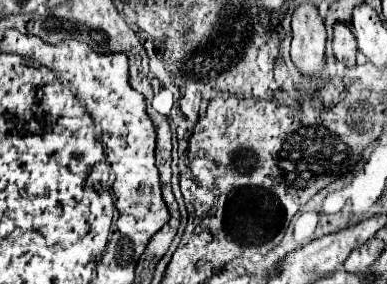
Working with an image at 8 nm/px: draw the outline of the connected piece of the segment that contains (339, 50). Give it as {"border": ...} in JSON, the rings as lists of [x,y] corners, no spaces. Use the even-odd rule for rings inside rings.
{"border":[[[343,21],[333,25],[333,53],[337,61],[343,61],[347,67],[355,67],[355,35],[351,35],[351,27]]]}

